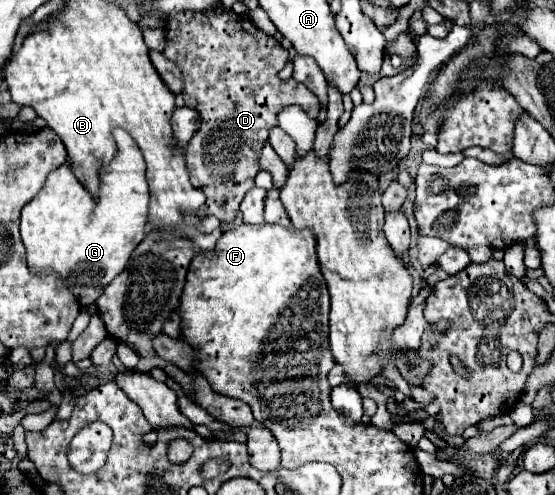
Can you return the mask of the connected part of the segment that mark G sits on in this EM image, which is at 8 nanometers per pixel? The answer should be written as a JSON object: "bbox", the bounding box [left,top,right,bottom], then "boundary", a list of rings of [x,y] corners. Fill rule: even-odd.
{"bbox":[20,132,148,306],"boundary":[[[116,132],[116,146],[118,146],[118,152],[116,152],[116,160],[112,160],[110,164],[106,164],[106,168],[104,170],[100,170],[100,196],[98,198],[94,198],[82,184],[80,184],[80,180],[76,178],[76,174],[74,174],[74,170],[72,170],[72,166],[70,166],[70,162],[66,162],[66,164],[62,164],[60,168],[56,168],[56,170],[52,170],[50,174],[48,174],[48,178],[46,178],[46,182],[44,182],[44,186],[40,188],[40,192],[22,208],[22,220],[20,220],[20,234],[22,234],[22,240],[24,240],[24,246],[26,246],[26,252],[28,252],[28,266],[30,266],[30,270],[34,270],[34,272],[40,272],[40,270],[48,270],[48,268],[52,268],[52,270],[56,270],[64,280],[66,280],[66,284],[70,286],[70,290],[72,290],[72,294],[78,298],[78,302],[82,304],[82,306],[90,306],[90,304],[94,304],[98,298],[100,298],[100,294],[104,292],[104,288],[124,270],[124,266],[126,266],[126,262],[128,262],[128,258],[130,258],[130,254],[132,254],[132,250],[144,240],[144,236],[146,236],[146,226],[148,226],[148,184],[146,184],[146,162],[144,162],[144,158],[142,158],[142,152],[140,152],[140,148],[138,148],[138,144],[134,142],[134,138],[128,134],[128,132]]]}

